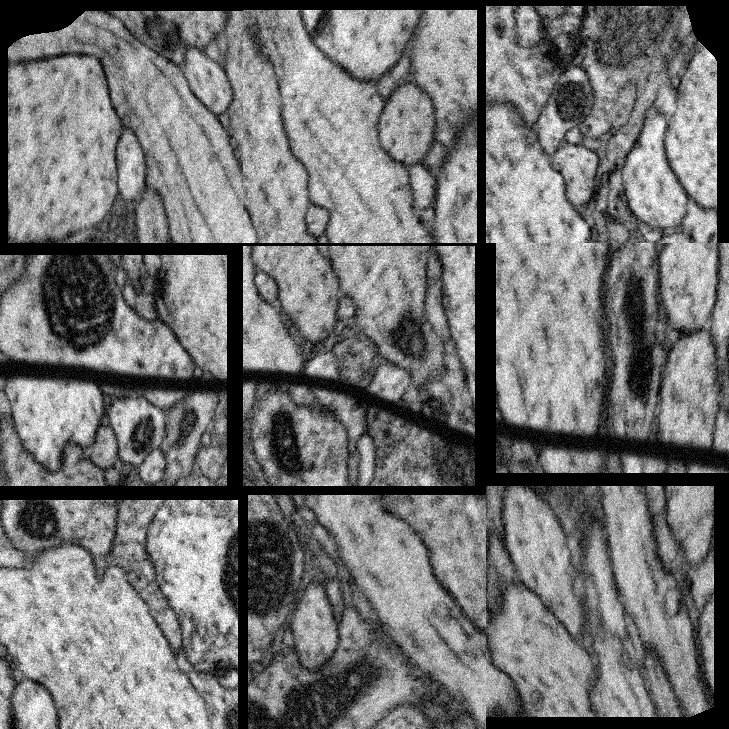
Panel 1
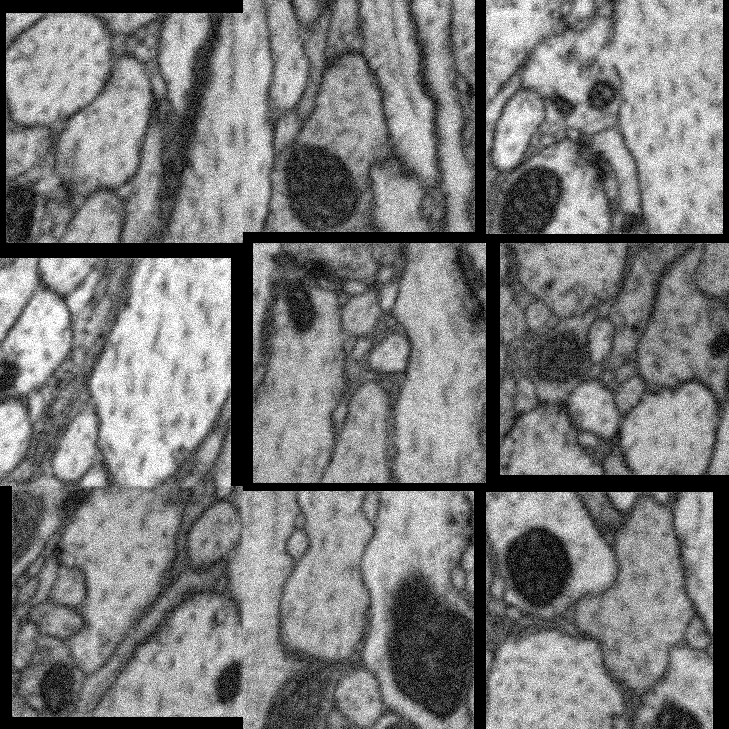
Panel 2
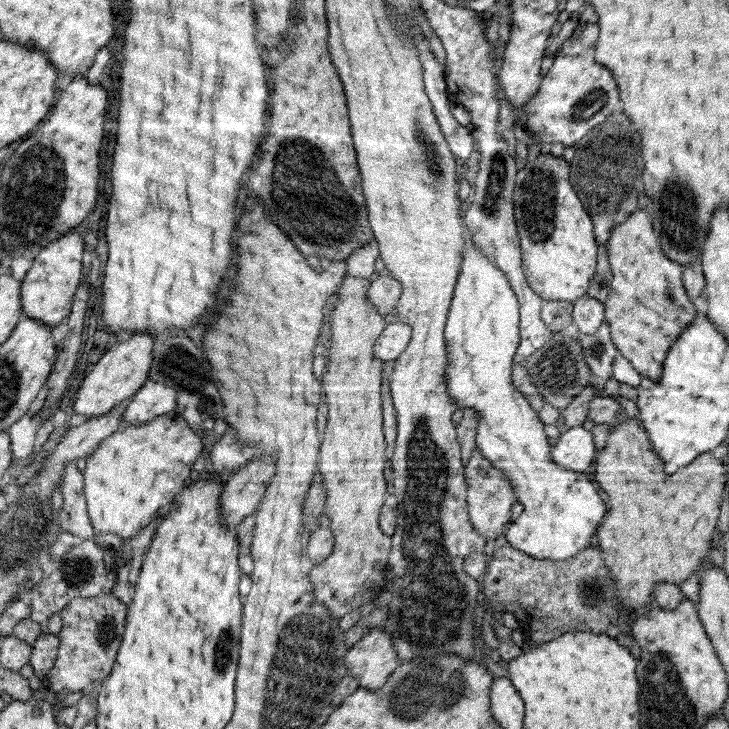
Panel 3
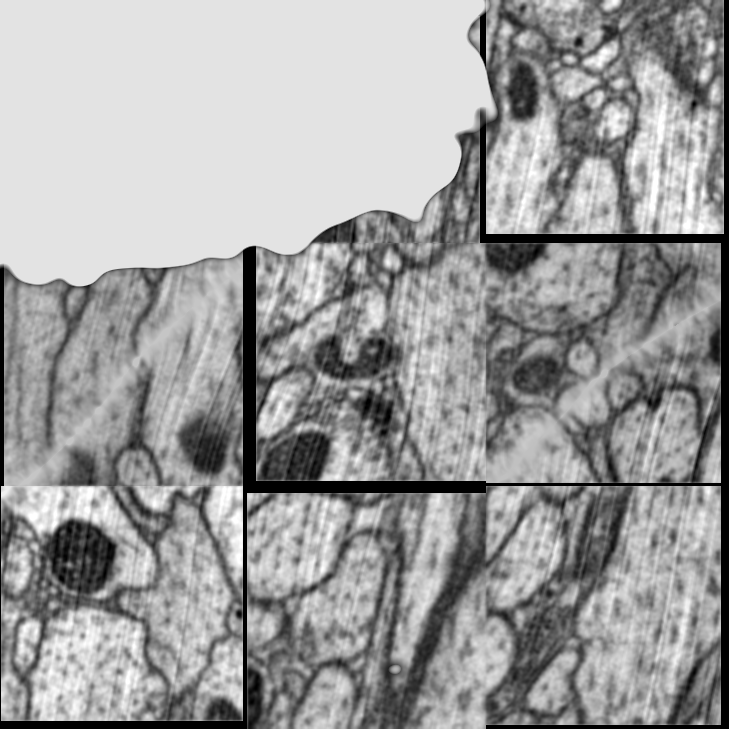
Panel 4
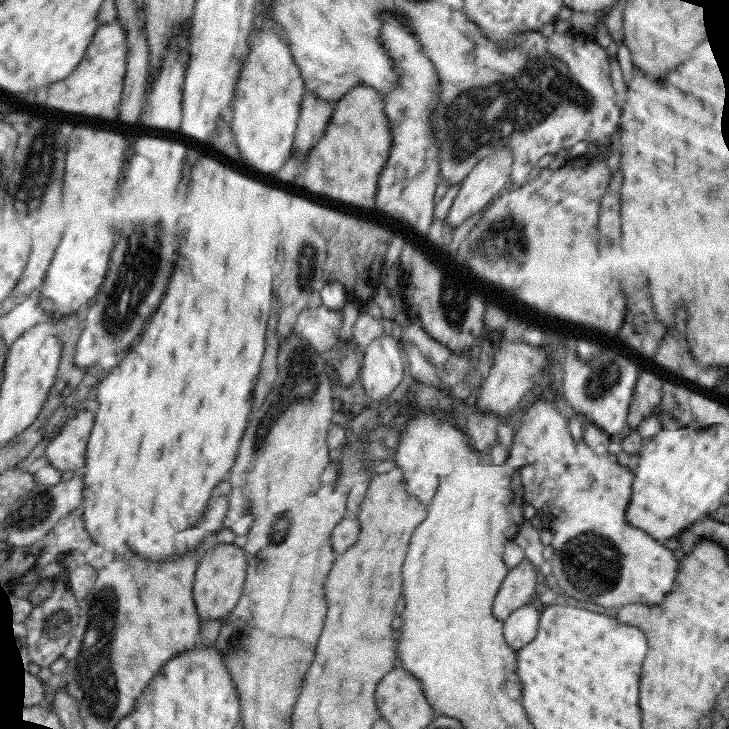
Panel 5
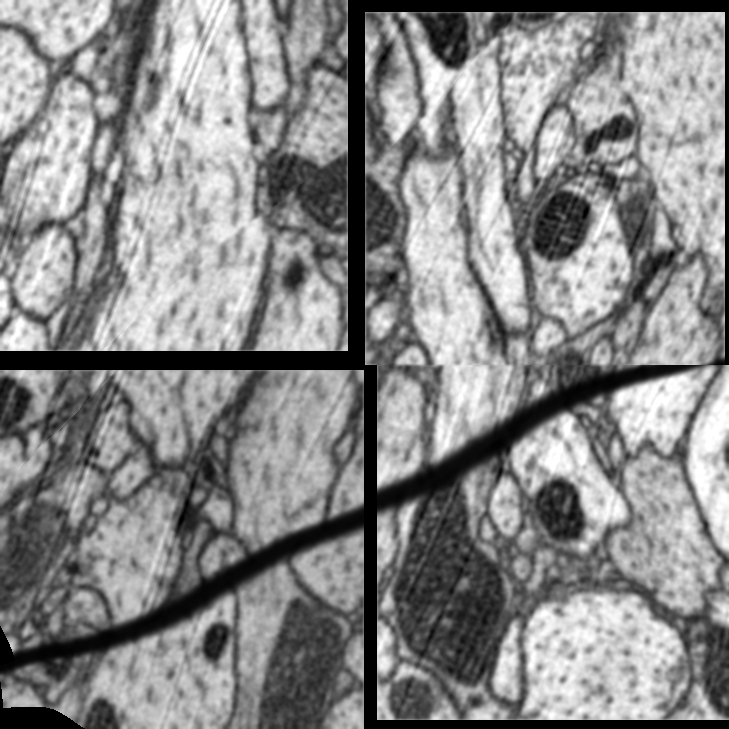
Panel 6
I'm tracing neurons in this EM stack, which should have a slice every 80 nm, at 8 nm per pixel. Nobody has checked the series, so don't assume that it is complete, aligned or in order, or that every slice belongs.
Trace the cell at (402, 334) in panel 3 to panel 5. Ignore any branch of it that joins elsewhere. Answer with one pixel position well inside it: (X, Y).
(382, 367)

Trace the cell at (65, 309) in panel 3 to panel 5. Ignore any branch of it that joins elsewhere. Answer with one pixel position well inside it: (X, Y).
(96, 156)

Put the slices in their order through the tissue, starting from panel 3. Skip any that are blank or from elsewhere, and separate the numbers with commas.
3, 6, 2, 4, 1, 5

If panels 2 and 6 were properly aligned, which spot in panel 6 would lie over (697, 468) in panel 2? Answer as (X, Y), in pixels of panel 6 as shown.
(678, 445)

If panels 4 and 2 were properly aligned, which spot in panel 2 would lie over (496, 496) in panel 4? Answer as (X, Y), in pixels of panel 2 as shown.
(3, 274)

